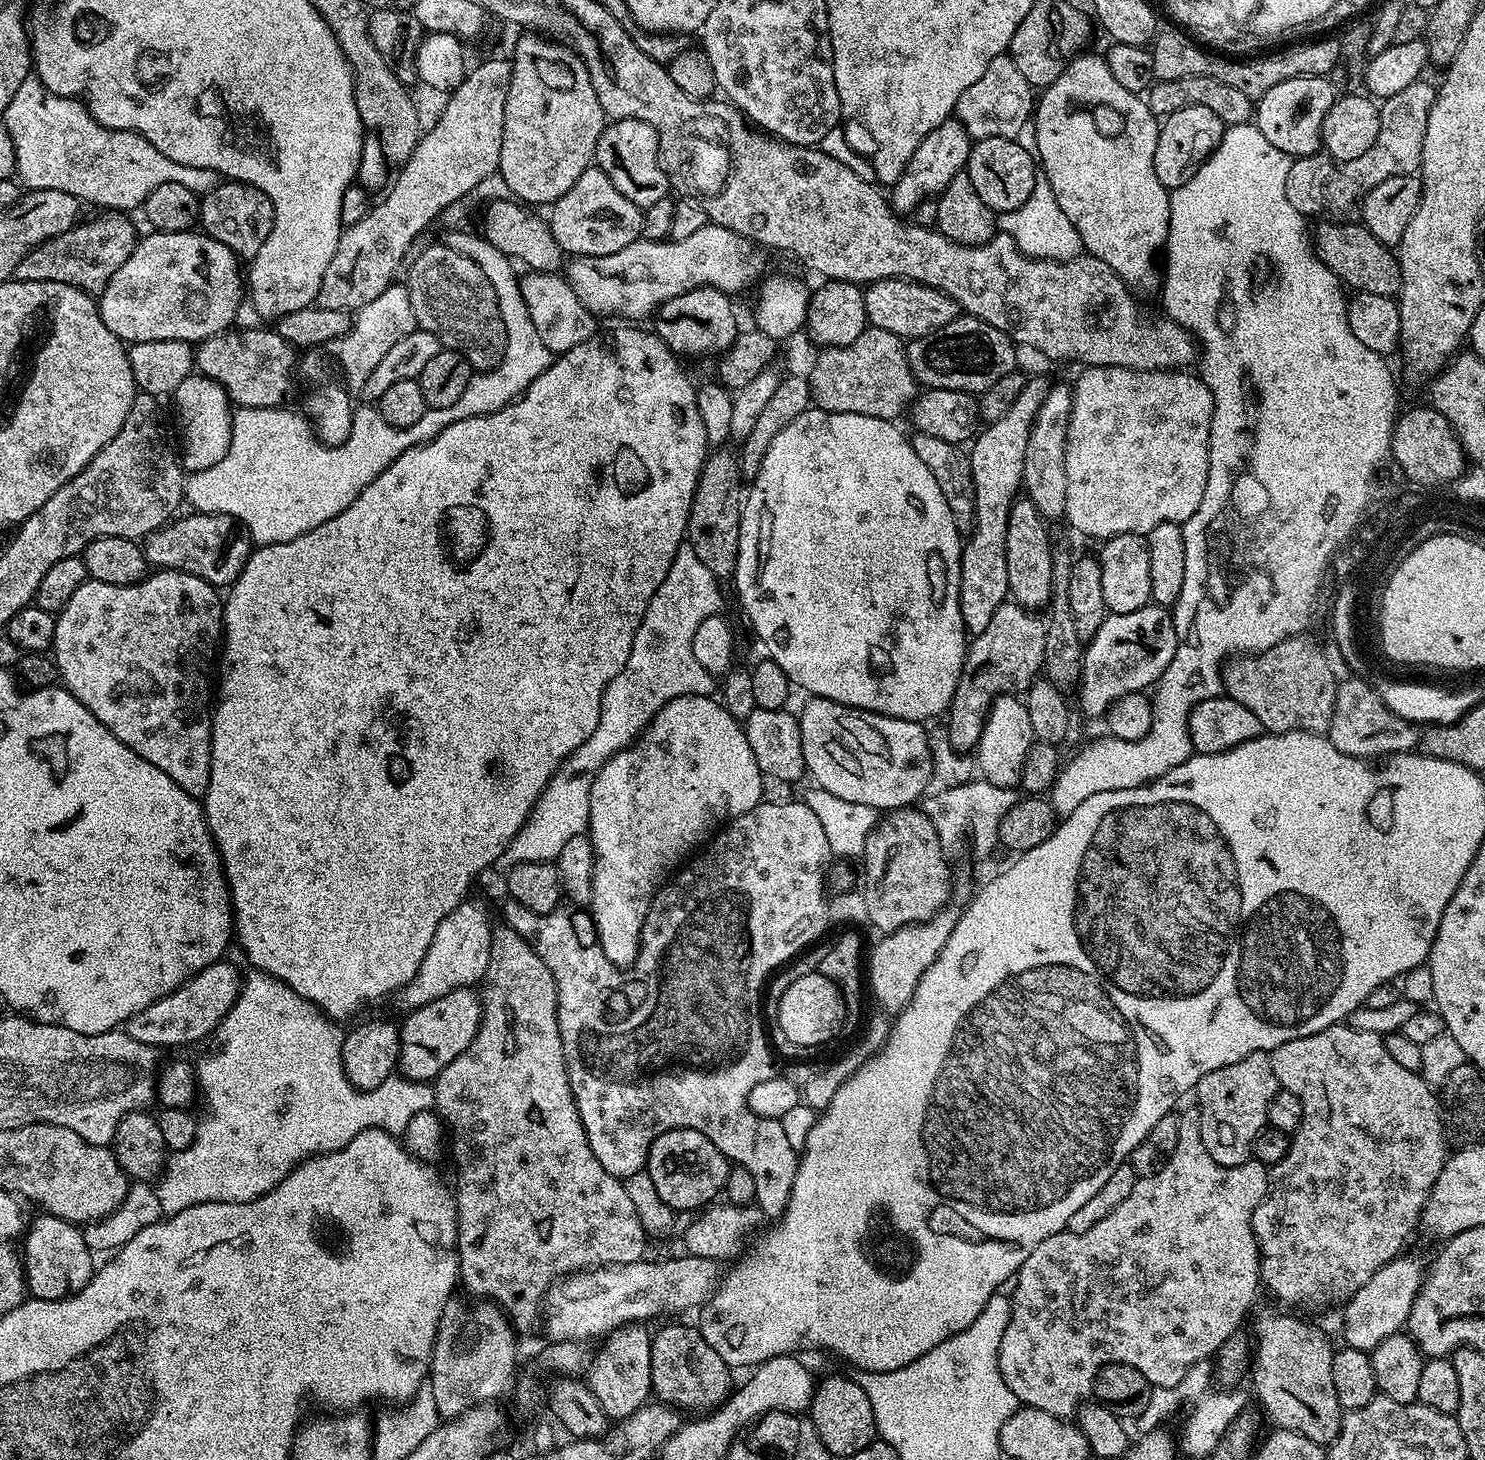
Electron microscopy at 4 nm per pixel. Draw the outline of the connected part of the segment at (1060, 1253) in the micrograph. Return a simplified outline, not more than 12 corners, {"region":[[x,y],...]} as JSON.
{"region":[[1199,1119],[1038,1242],[1000,1372],[1075,1417],[1108,1364],[1181,1387],[1261,1287],[1259,1160]]}

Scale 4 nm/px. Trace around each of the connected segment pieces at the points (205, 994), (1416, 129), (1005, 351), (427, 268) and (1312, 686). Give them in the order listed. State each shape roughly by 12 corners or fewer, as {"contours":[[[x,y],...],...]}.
{"contours":[[[225,962],[125,1020],[157,1050],[211,1033],[240,992]],[[1436,88],[1380,104],[1374,146],[1311,157],[1309,217],[1344,218],[1386,178],[1419,171]],[[977,316],[917,336],[928,388],[983,394],[1017,367],[1017,345]],[[433,244],[406,279],[417,329],[473,369],[506,348],[494,286]],[[1308,637],[1227,661],[1265,733],[1327,733],[1338,676]]]}

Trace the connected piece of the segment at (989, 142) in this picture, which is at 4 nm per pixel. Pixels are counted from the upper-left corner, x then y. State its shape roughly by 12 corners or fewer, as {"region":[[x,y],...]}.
{"region":[[982,138],[966,171],[992,212],[1030,198],[1038,164],[1016,139]]}

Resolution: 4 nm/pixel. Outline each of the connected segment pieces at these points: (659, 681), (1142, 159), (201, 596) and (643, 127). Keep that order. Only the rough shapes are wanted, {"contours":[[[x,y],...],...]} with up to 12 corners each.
{"contours":[[[680,544],[606,686],[594,734],[556,767],[504,850],[555,861],[587,829],[600,767],[713,676],[694,633],[721,581]],[[1103,55],[1034,104],[1035,155],[1083,251],[1159,289],[1161,121]],[[87,579],[50,649],[68,693],[191,796],[217,585]],[[612,120],[594,164],[642,210],[669,195],[658,134]]]}

